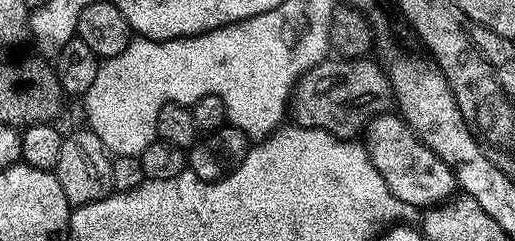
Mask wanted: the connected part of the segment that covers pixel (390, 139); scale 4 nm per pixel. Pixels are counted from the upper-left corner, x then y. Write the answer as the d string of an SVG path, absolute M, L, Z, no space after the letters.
M387 110L373 116L365 126L365 136L364 147L372 166L380 170L380 178L388 182L388 190L392 190L400 202L408 202L416 210L425 210L443 203L455 191L454 169L428 150L428 146L424 146L424 142L419 140L414 129L406 125L401 115Z

